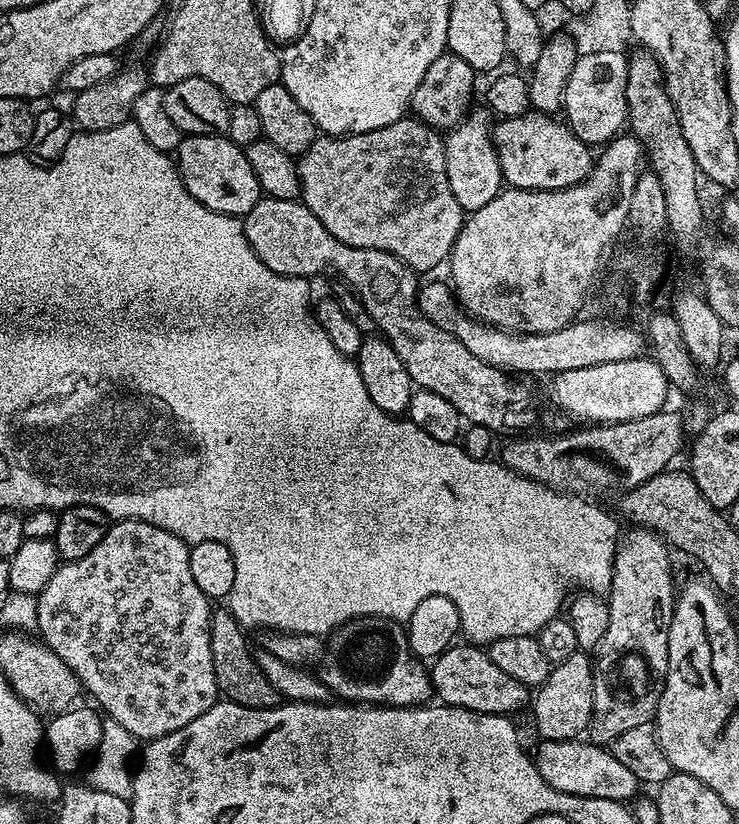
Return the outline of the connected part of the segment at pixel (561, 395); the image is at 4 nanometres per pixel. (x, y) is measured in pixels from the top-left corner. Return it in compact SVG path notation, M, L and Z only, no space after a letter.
M637 358L622 362L606 362L602 366L586 366L582 370L555 373L552 380L551 403L568 413L576 422L621 424L646 418L665 411L670 385L662 366L651 358Z

